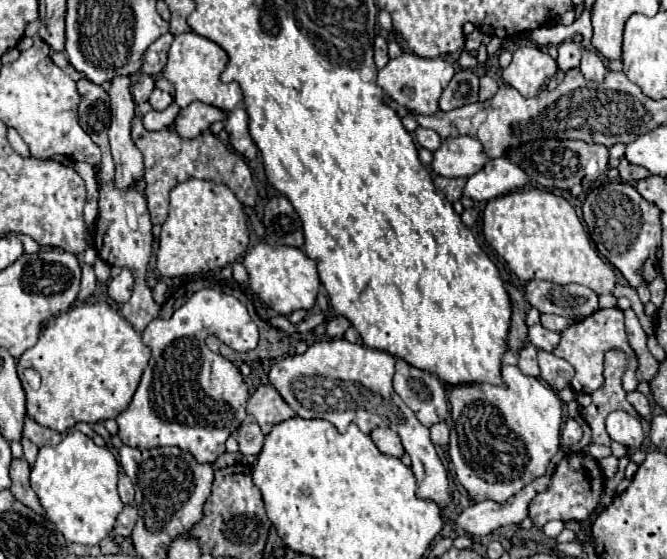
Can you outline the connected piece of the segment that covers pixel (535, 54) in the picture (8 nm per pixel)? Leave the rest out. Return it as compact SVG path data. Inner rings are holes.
M519 46L513 52L511 64L503 70L503 80L525 96L543 92L557 72L557 62L537 46Z

